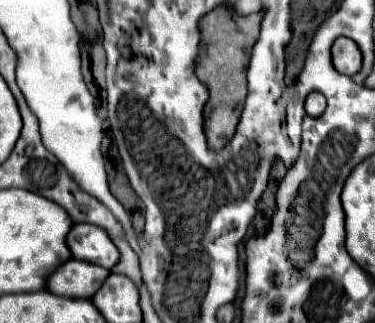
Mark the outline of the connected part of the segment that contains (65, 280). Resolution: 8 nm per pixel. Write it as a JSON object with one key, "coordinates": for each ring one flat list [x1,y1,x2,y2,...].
{"coordinates":[[71,259,65,265,61,265,57,273,53,273,53,277,49,277,47,289,51,293,65,295,65,297,91,299,99,291,99,287,105,283,109,273,111,271,105,267]]}

